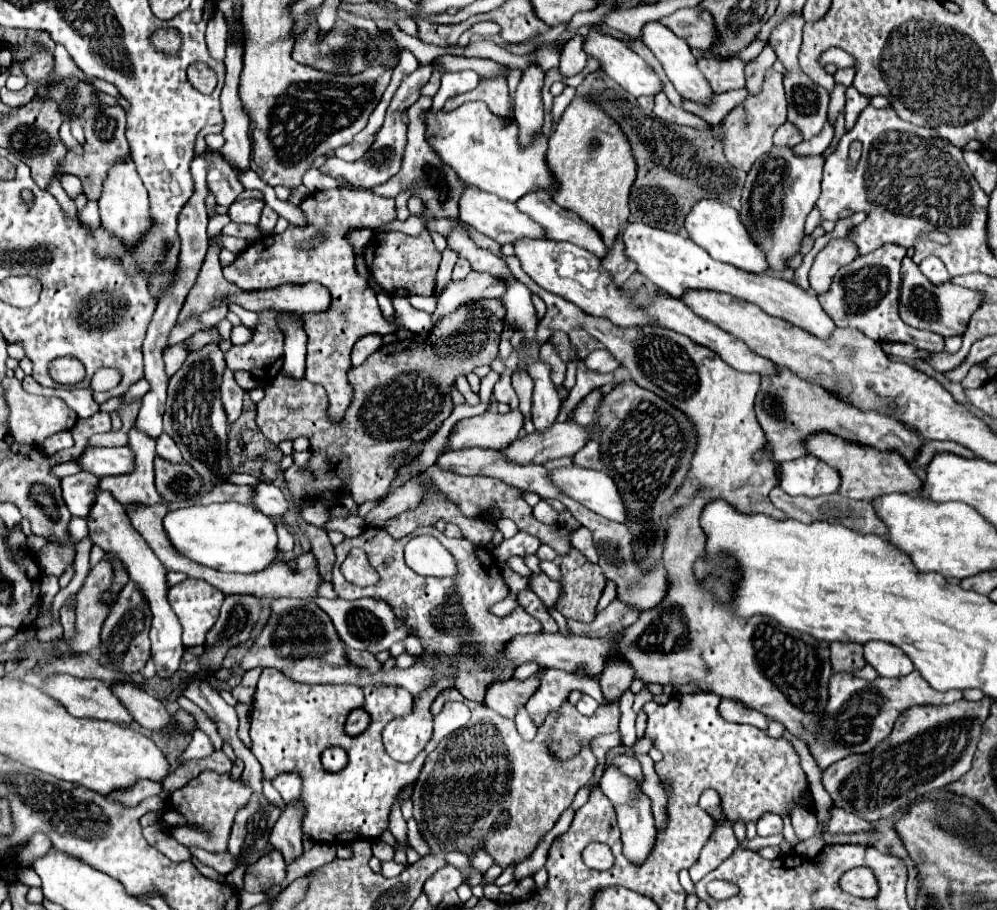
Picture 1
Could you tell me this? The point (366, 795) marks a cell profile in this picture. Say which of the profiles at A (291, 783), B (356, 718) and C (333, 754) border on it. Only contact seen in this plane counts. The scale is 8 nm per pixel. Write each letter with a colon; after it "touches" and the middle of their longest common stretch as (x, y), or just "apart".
A: touches (296, 775)
B: touches (360, 732)
C: touches (338, 770)

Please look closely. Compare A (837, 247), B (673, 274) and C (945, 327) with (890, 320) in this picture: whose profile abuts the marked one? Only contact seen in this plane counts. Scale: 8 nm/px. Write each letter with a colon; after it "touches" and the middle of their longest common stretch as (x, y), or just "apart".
A: touches (835, 274)
B: touches (826, 312)
C: touches (898, 307)

